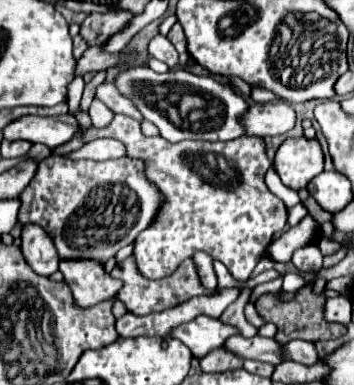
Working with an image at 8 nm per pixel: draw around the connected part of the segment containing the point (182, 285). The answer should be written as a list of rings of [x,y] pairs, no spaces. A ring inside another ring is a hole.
[[[126,258],[124,262],[118,262],[112,270],[112,278],[118,278],[124,282],[124,286],[118,290],[116,298],[124,302],[124,306],[128,308],[128,312],[132,314],[152,314],[152,312],[162,312],[162,310],[168,310],[168,308],[174,308],[176,304],[182,304],[194,296],[206,296],[210,290],[206,290],[202,284],[200,284],[200,278],[196,274],[196,268],[190,262],[182,262],[182,266],[170,276],[170,278],[164,278],[162,282],[150,282],[146,278],[142,278],[134,266],[134,258]]]

